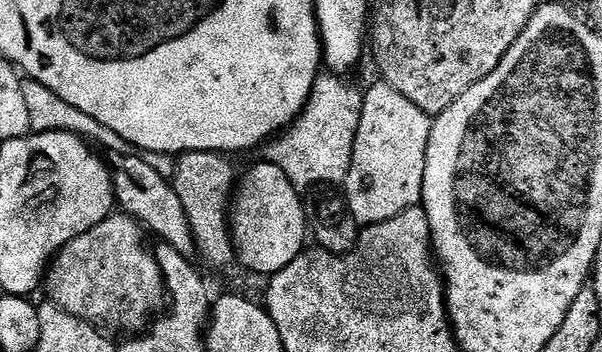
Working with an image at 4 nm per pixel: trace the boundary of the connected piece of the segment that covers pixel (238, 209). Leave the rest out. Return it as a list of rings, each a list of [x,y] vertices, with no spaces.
[[[258,161],[246,175],[242,174],[231,200],[236,262],[262,277],[274,275],[291,265],[307,243],[307,207],[301,204],[301,199],[302,192],[293,187],[291,181],[287,181],[287,173],[275,165]]]

